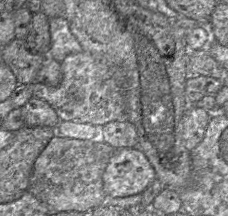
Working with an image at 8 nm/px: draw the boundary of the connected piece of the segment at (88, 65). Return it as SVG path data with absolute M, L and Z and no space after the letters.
M81 51L66 56L61 62L62 81L58 86L49 86L37 81L30 84L34 97L45 100L57 112L61 121L89 123L97 127L126 118L126 103L121 89L111 75L111 66L98 56Z

